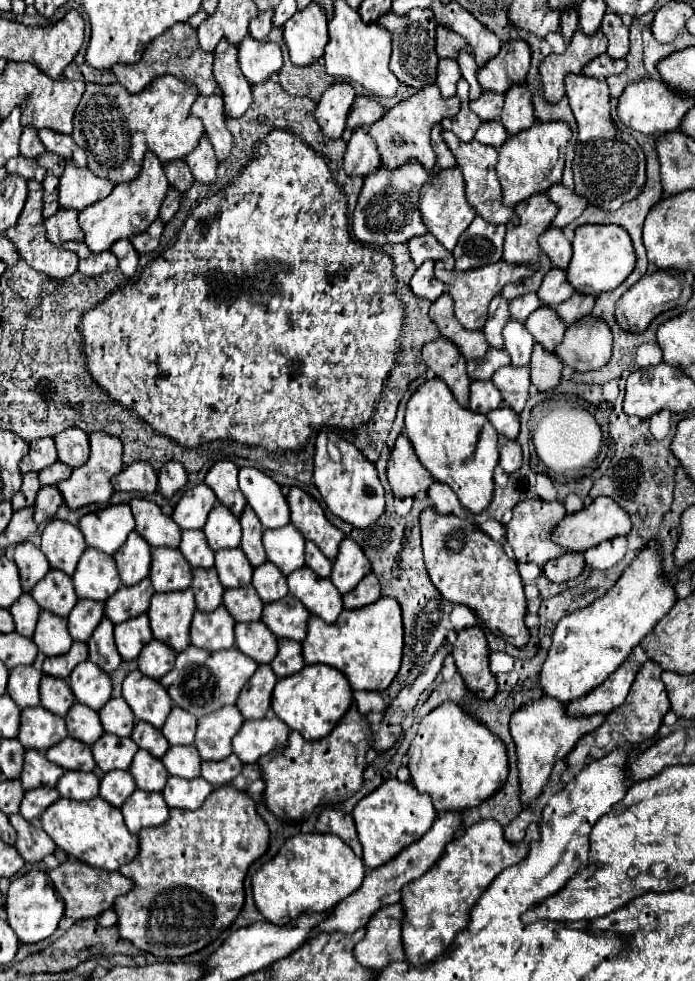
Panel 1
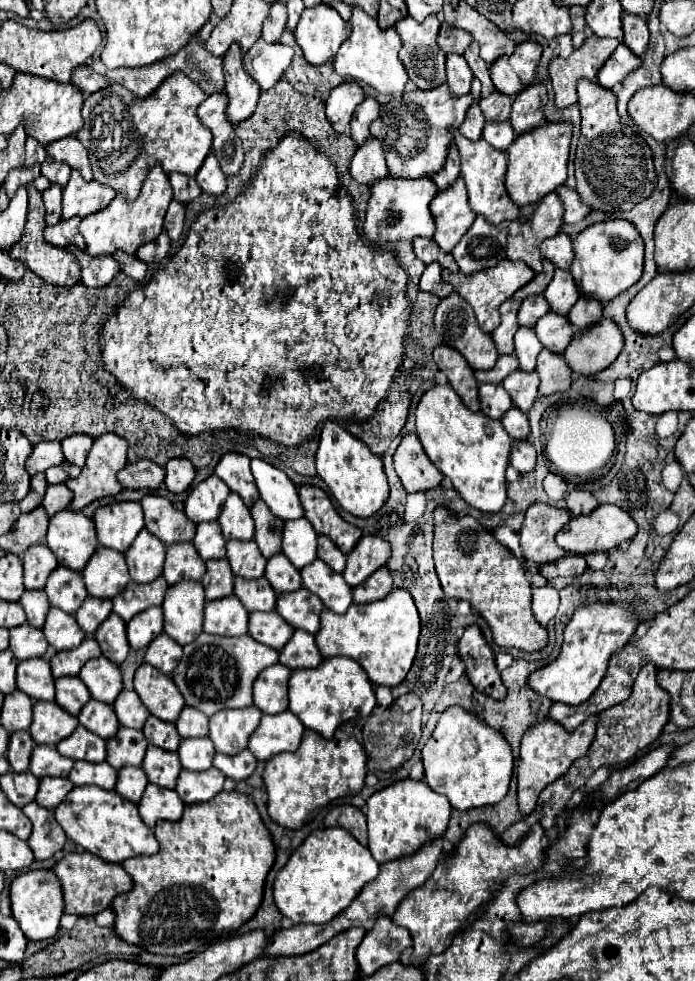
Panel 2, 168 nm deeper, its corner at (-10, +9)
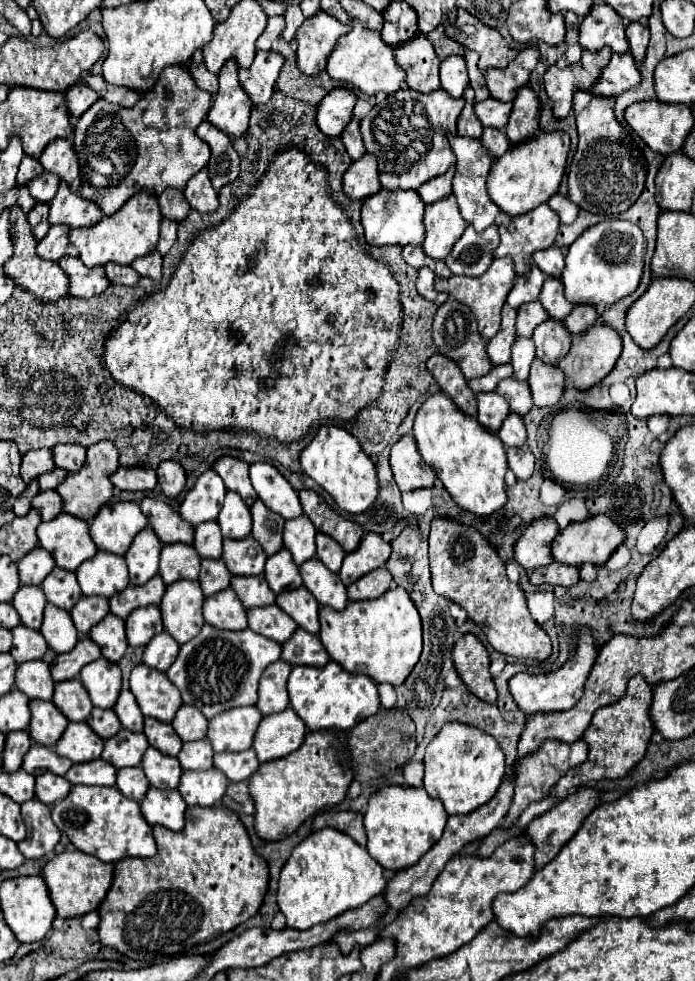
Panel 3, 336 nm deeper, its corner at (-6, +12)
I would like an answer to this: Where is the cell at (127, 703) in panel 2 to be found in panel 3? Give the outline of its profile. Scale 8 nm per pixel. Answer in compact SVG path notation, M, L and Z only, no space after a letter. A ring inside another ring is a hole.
M128 687L122 689L122 693L114 705L114 713L118 715L122 727L126 727L128 731L136 731L136 733L142 731L144 715L136 703L136 697L132 695L132 691Z

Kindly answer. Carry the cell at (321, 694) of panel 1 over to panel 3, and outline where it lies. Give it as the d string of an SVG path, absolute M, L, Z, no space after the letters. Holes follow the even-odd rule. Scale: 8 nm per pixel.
M328 661L324 667L294 667L288 677L288 693L290 693L290 705L298 713L298 717L306 723L310 731L320 729L352 729L358 721L374 715L380 709L380 699L376 691L376 683L366 675L346 673L342 665L336 661Z

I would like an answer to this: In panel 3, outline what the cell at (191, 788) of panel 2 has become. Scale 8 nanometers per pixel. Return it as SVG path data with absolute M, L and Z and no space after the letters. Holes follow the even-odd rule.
M210 767L206 771L184 771L180 777L178 791L188 805L210 807L226 793L228 779L220 769Z

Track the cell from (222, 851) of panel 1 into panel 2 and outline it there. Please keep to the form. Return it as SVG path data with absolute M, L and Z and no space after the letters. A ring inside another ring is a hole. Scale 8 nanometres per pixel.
M220 792L214 800L186 806L178 824L158 822L154 826L154 834L160 842L158 854L130 858L122 864L132 876L134 886L130 892L118 894L110 904L116 914L114 932L118 938L140 946L150 954L184 956L228 932L238 930L256 914L276 852L252 798L240 792Z

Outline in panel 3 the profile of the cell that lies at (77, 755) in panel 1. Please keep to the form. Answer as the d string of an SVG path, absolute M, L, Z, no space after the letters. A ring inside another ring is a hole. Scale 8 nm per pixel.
M68 723L64 735L56 743L56 751L72 763L86 763L100 757L104 741L88 727L88 723Z

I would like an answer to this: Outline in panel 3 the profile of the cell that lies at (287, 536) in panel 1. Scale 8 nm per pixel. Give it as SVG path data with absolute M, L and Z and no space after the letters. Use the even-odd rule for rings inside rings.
M304 515L286 521L284 547L292 553L292 559L296 565L302 565L304 561L308 561L316 555L314 535L316 535L316 529Z

